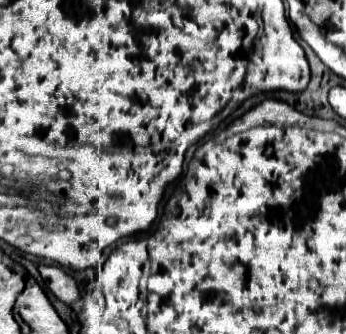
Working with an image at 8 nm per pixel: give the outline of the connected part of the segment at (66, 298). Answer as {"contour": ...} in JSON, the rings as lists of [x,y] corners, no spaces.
{"contour":[[[39,264],[37,268],[39,268],[39,274],[41,274],[41,278],[45,280],[47,288],[49,288],[61,302],[71,304],[71,302],[75,302],[75,300],[79,298],[75,280],[73,280],[69,274],[65,274],[59,266],[55,266],[55,264]]]}

